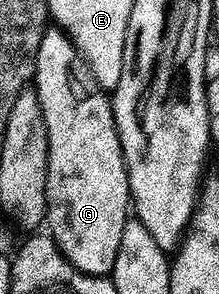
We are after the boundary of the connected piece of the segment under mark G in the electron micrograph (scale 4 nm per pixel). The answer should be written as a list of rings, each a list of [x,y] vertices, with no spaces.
[[[61,28],[47,29],[44,40],[40,44],[40,56],[36,64],[33,85],[38,91],[40,108],[44,116],[46,131],[50,137],[50,171],[48,172],[48,188],[46,189],[46,222],[50,226],[49,233],[52,235],[54,243],[62,251],[63,256],[81,272],[88,274],[91,278],[105,278],[113,275],[116,256],[120,252],[120,244],[124,240],[124,228],[132,214],[132,199],[130,197],[130,173],[126,170],[126,158],[122,154],[122,135],[118,132],[118,122],[114,118],[114,108],[107,91],[103,90],[94,80],[90,73],[89,66],[86,65],[78,49],[74,47],[74,42],[69,34]]]

